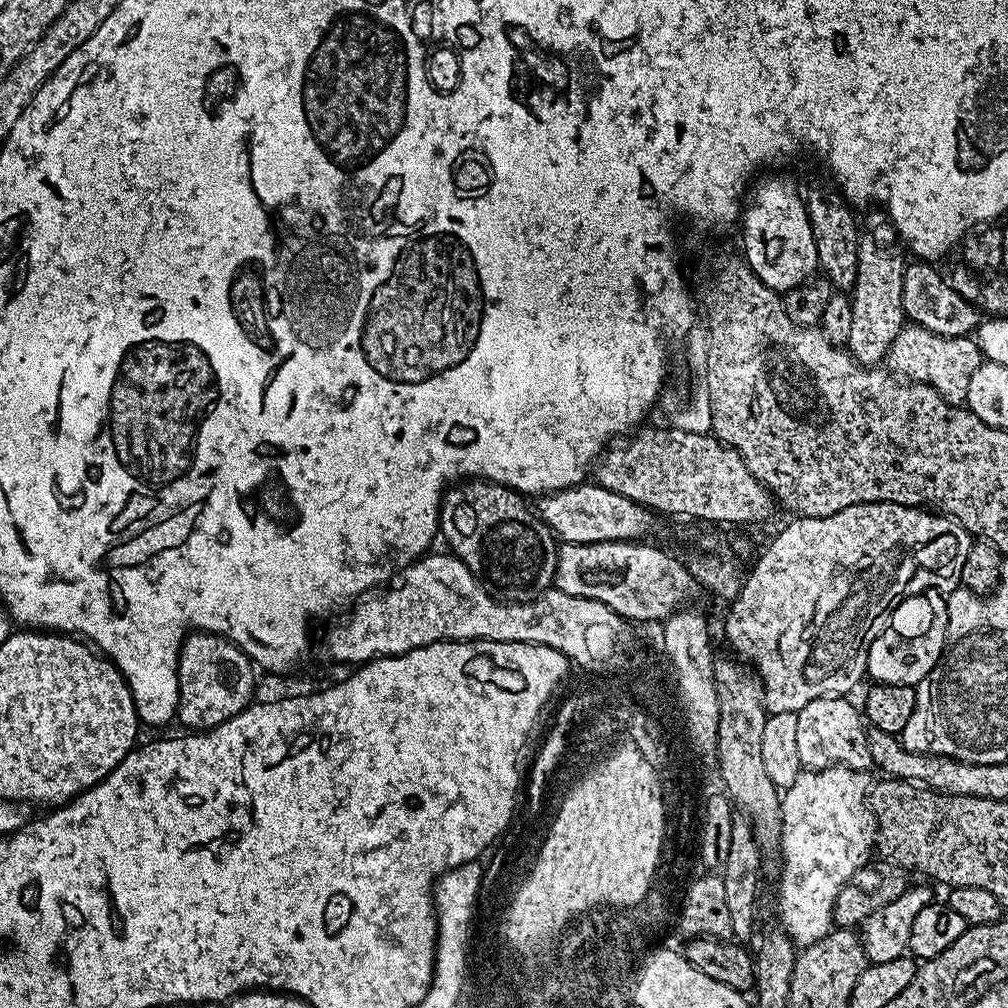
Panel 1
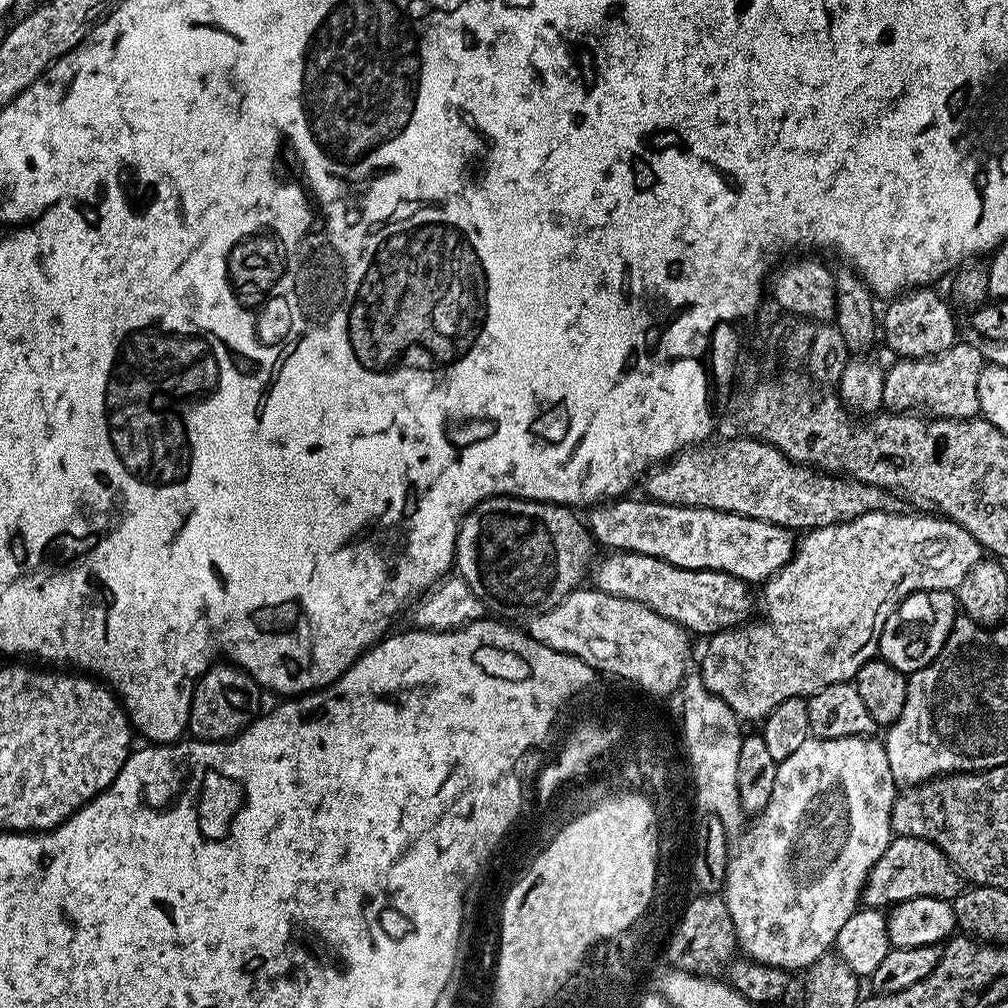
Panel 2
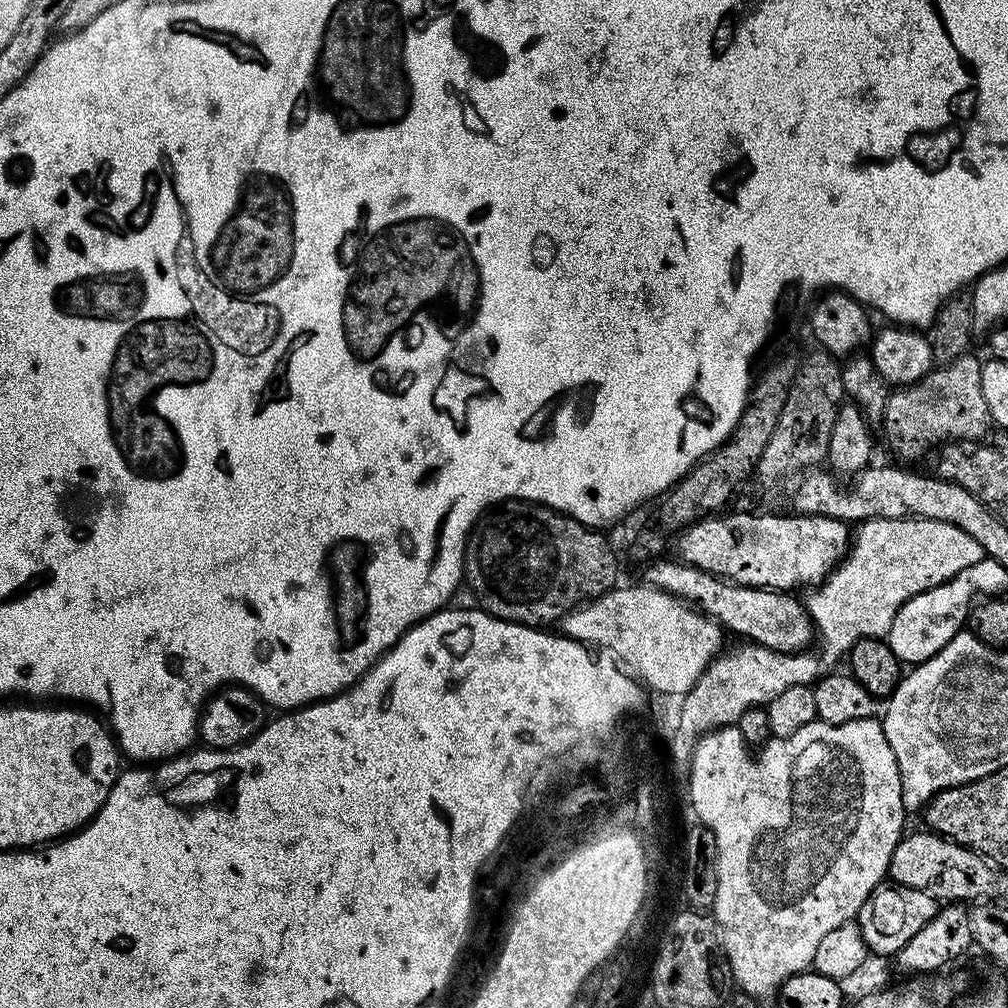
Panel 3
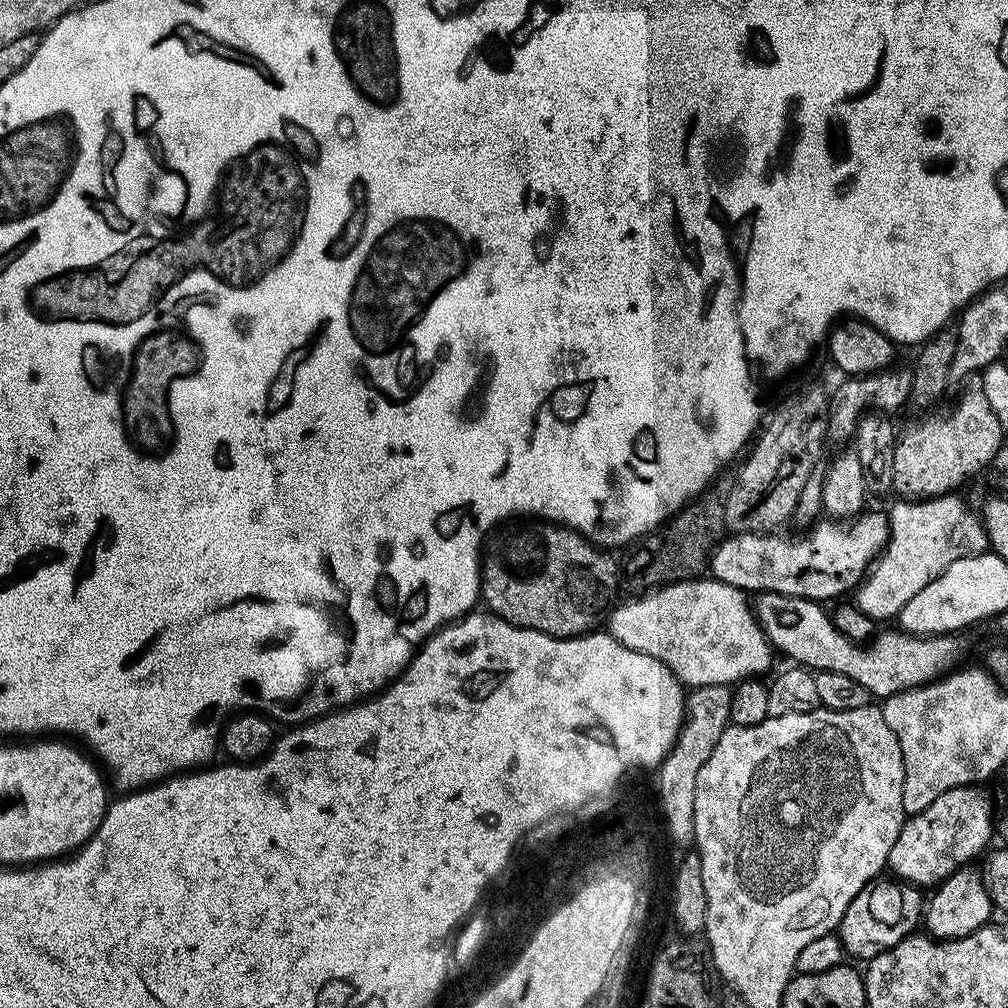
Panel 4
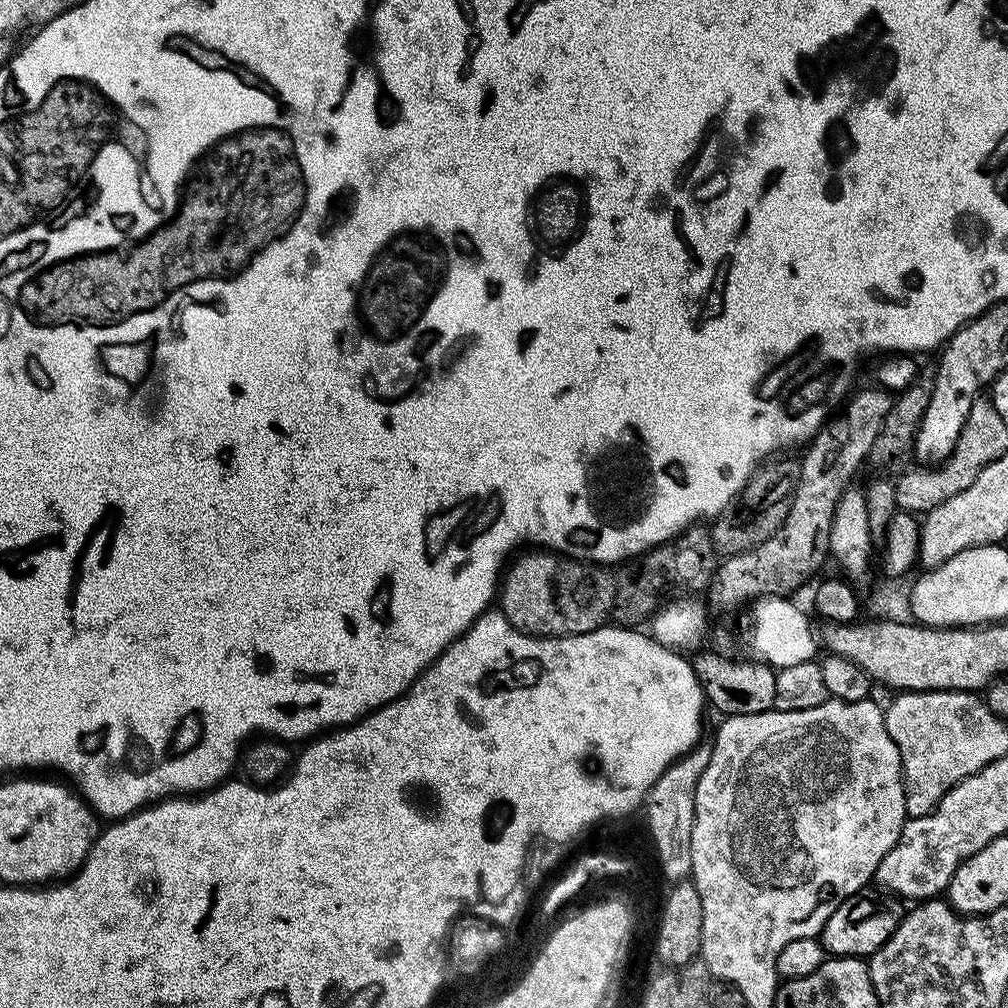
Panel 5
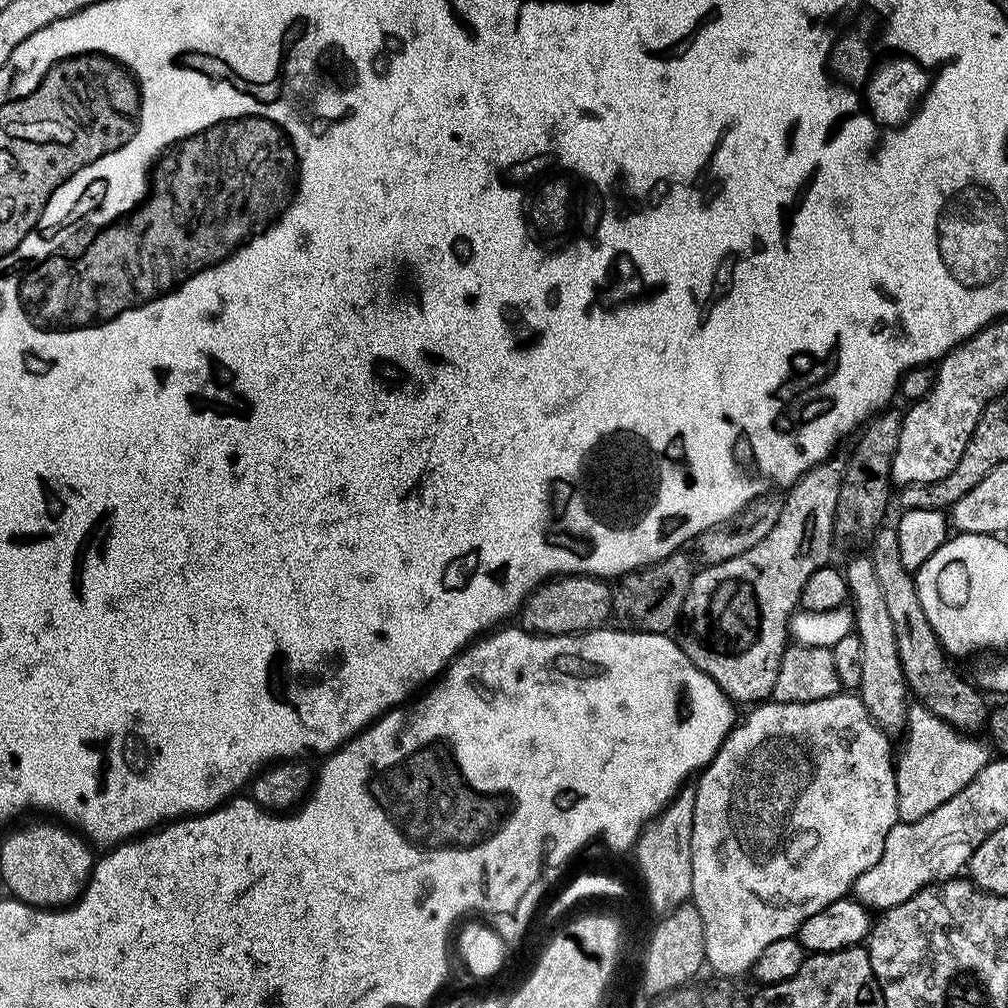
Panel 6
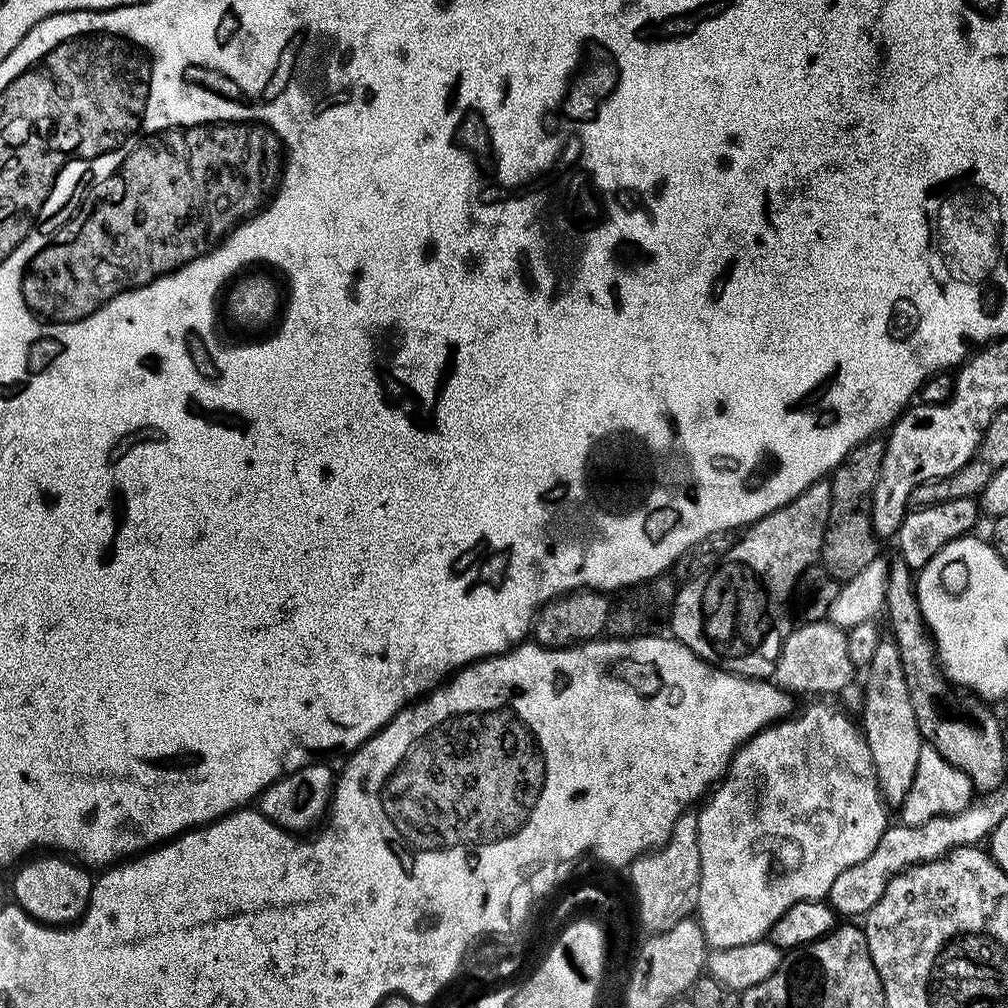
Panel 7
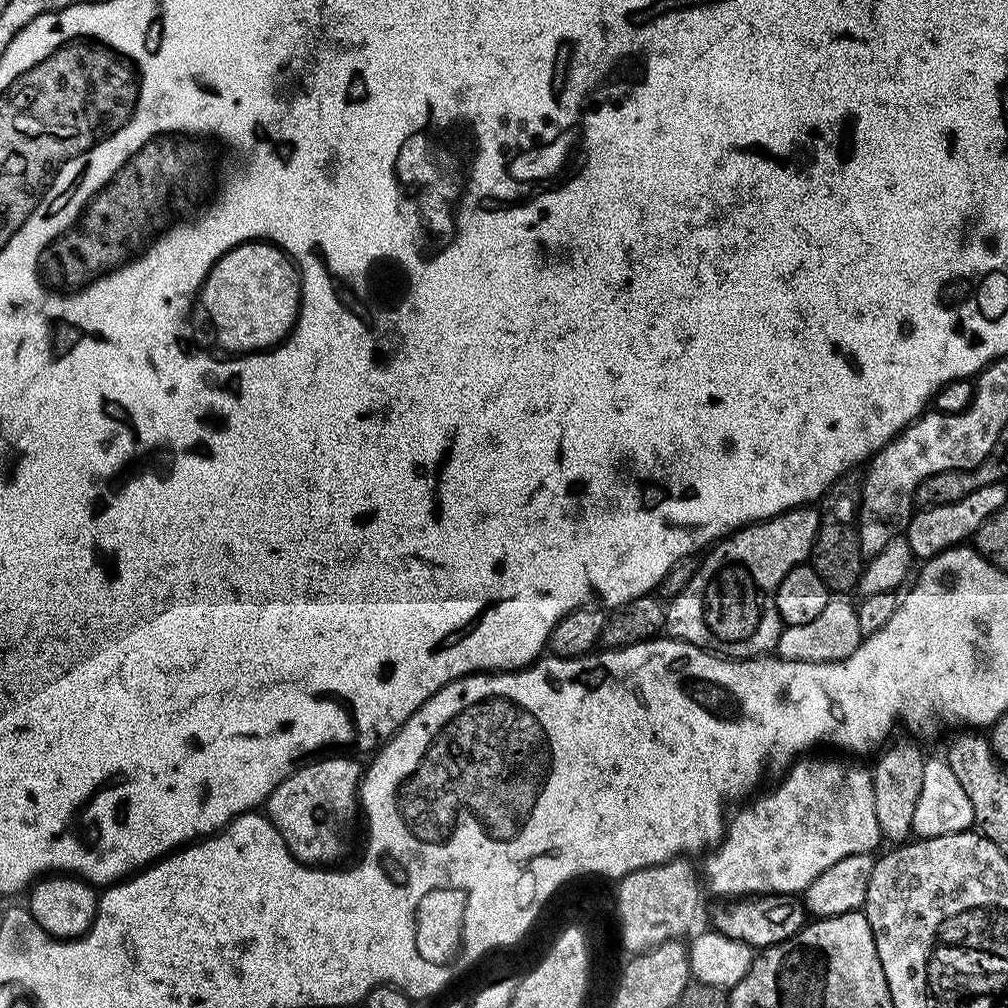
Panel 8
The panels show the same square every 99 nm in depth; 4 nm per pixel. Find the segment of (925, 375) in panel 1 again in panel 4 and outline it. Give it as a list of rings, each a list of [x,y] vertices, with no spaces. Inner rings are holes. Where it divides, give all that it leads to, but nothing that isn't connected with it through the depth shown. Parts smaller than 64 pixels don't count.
[[[979,386],[968,388],[956,400],[956,405],[949,412],[936,412],[924,414],[917,424],[908,424],[899,429],[894,446],[894,482],[892,492],[897,497],[908,502],[917,500],[931,500],[938,496],[946,496],[955,493],[971,476],[976,476],[984,467],[991,465],[1000,449],[1005,447],[1006,433],[998,418],[994,415],[994,409],[986,399],[986,394]]]

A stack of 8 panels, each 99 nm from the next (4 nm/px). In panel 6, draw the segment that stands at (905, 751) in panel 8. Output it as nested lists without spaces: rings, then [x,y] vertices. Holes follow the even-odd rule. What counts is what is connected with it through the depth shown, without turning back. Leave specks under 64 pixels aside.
[[[860,554],[843,569],[848,580],[850,606],[854,611],[854,633],[861,639],[862,678],[858,687],[860,700],[866,706],[872,720],[889,737],[896,738],[908,726],[910,693],[906,674],[902,674],[902,662],[898,658],[898,642],[894,638],[894,626],[886,606],[882,585],[874,575],[874,566],[867,555]]]

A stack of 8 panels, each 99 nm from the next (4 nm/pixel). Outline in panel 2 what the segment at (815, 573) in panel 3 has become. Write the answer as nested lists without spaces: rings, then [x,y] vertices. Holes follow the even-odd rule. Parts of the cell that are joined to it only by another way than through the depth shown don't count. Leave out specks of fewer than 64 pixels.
[[[616,498],[611,502],[601,502],[589,511],[592,513],[586,516],[586,523],[597,545],[605,544],[608,550],[657,556],[658,559],[670,562],[679,568],[705,568],[715,572],[728,572],[745,582],[753,582],[752,580],[763,582],[792,559],[794,536],[783,524],[772,524],[768,520],[739,516],[737,512],[719,512],[713,508],[662,504],[651,498],[628,499]]]

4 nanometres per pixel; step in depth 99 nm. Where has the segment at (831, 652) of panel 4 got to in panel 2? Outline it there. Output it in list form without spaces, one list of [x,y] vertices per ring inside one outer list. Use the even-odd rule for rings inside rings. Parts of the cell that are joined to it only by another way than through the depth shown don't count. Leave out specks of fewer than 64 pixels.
[[[623,550],[613,551],[598,564],[591,569],[590,580],[592,576],[591,583],[599,591],[638,602],[674,621],[689,633],[697,632],[701,638],[710,637],[726,628],[735,628],[753,615],[752,592],[748,589],[751,587],[728,572],[679,568],[657,556]]]

